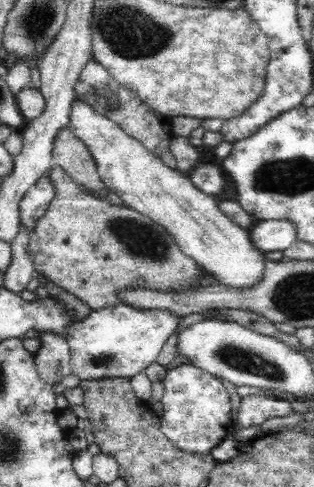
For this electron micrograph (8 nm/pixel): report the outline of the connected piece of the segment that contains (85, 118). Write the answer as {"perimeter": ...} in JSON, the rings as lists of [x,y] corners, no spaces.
{"perimeter":[[[77,97],[74,98],[71,105],[73,107],[68,129],[85,144],[88,152],[92,153],[101,182],[104,183],[104,188],[112,194],[113,199],[162,225],[171,234],[177,245],[180,245],[182,252],[187,257],[195,260],[199,268],[203,269],[205,273],[217,277],[226,287],[243,291],[251,288],[261,279],[266,261],[264,253],[253,245],[248,230],[233,223],[233,220],[220,210],[213,196],[206,195],[197,189],[188,175],[182,174],[177,169],[168,168],[161,158],[153,155],[140,141],[123,132],[119,125],[111,122],[107,117],[97,114],[91,105],[77,100]]]}

